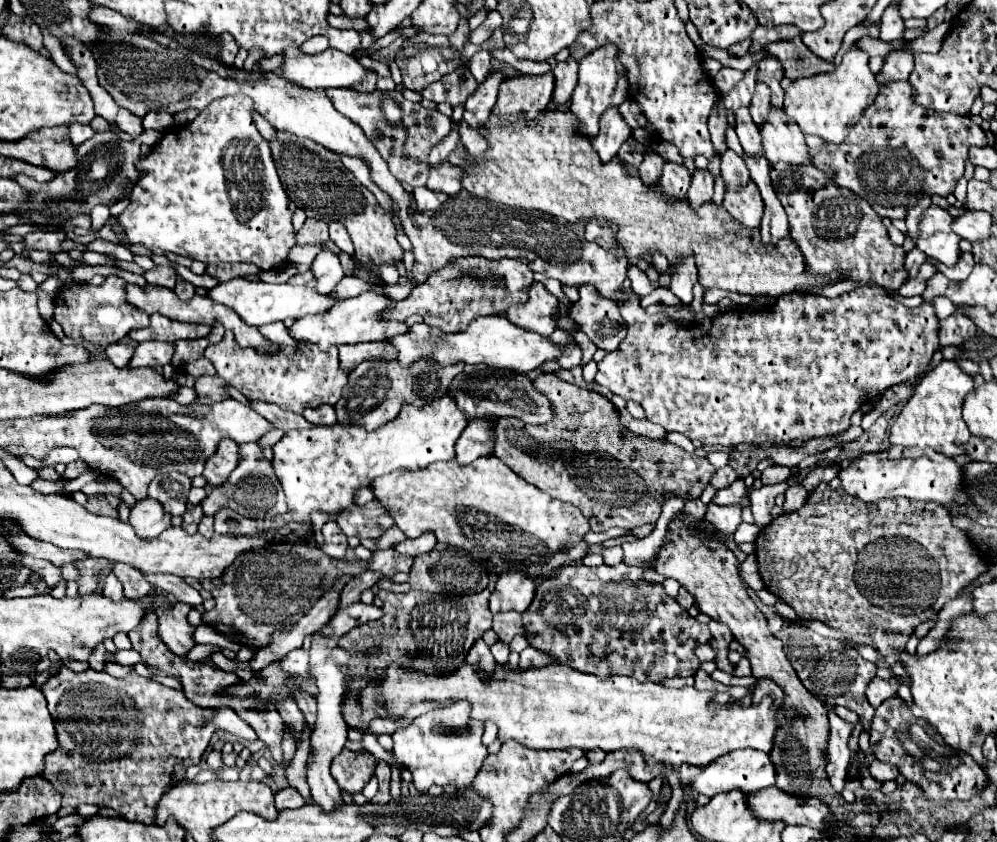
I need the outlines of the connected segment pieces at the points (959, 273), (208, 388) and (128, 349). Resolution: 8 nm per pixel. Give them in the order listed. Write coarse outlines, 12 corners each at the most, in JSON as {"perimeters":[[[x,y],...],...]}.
{"perimeters":[[[961,253],[955,267],[939,265],[945,277],[951,281],[967,279],[975,267],[971,253]],[[199,377],[195,403],[217,403],[229,395],[221,377]],[[115,343],[105,349],[117,367],[129,365],[135,345]]]}

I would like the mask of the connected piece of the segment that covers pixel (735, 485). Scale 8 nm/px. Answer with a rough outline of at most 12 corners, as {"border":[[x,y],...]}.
{"border":[[743,479],[719,489],[713,501],[717,505],[741,503],[745,495]]}

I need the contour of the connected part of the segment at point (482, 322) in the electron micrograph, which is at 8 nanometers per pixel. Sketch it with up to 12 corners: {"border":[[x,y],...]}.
{"border":[[477,317],[467,331],[417,323],[391,343],[403,367],[483,363],[529,373],[561,345],[507,317]]}

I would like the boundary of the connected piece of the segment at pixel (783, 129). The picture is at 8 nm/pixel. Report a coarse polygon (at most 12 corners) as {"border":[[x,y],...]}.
{"border":[[769,109],[759,135],[769,163],[811,165],[801,129]]}

